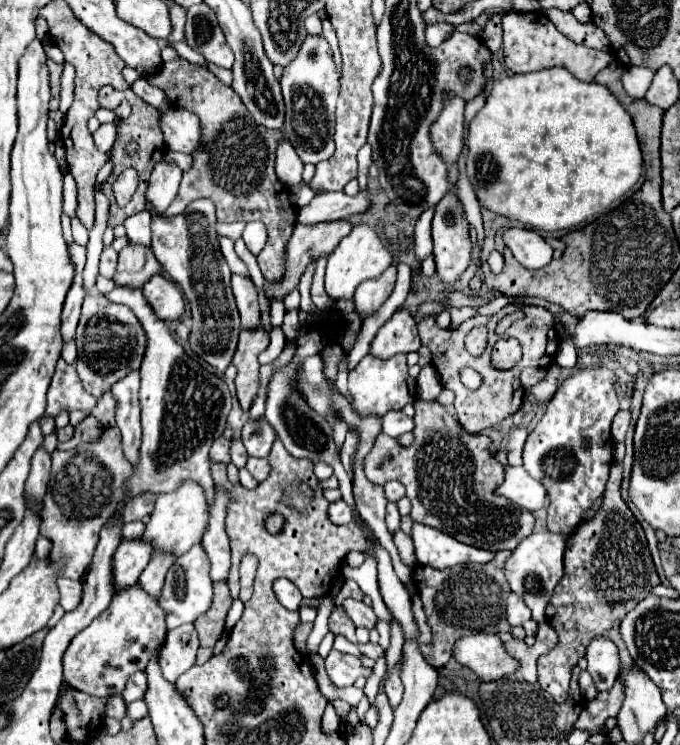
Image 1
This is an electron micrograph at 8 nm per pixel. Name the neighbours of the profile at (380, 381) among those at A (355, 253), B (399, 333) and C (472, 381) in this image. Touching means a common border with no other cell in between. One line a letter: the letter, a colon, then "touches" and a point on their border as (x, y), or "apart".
A: apart
B: touches (386, 358)
C: apart

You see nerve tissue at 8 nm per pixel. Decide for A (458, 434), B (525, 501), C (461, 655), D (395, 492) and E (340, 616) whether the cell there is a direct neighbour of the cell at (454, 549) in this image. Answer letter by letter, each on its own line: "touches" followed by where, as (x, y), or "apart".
A: touches (454, 537)
B: apart
C: apart
D: apart
E: apart

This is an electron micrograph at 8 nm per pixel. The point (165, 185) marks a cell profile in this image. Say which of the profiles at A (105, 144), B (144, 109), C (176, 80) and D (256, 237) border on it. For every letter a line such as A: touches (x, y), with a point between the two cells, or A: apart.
A: apart
B: touches (148, 183)
C: touches (176, 193)
D: apart

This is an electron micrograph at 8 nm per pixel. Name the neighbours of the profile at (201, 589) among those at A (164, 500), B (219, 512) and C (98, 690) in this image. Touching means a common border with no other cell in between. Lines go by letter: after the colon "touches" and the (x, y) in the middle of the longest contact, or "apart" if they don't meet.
A: touches (189, 549)
B: touches (209, 561)
C: touches (164, 612)

